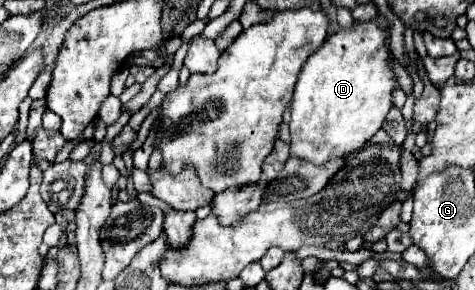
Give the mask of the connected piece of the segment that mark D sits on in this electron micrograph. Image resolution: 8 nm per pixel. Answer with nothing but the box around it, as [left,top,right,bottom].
[290,16,398,166]

